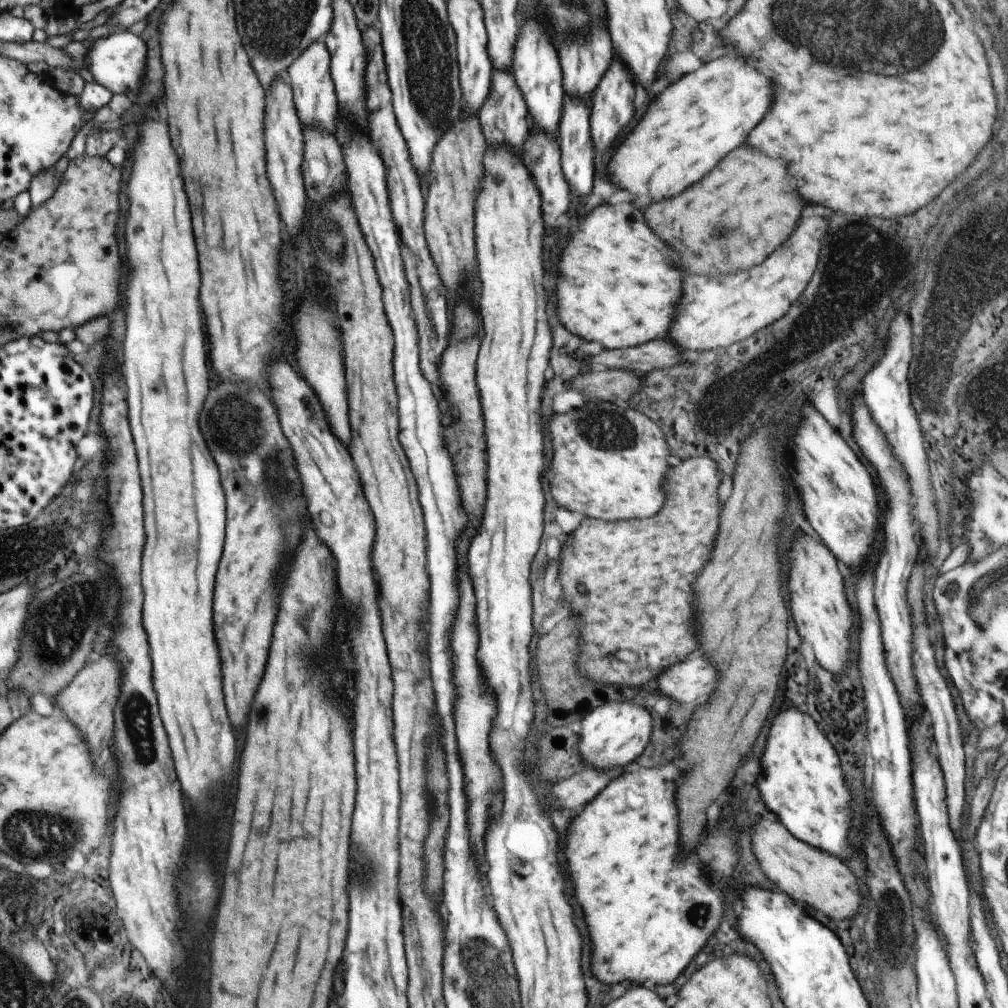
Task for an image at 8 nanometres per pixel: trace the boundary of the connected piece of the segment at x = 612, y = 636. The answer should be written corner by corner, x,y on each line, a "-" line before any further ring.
688,458
688,460
681,460
678,466
673,466
668,469
665,481
663,482
663,491
666,496
664,506
662,510
652,516
652,518
621,520
616,522
603,521
598,518
584,518
581,521
580,526
577,526
572,534
568,536
566,540
566,548
562,548
562,554
558,558
558,566
560,566
560,584
562,584
562,590
564,590
564,598
570,602
572,606
572,612
576,614
576,620
578,620
578,626
580,626
580,638
579,638
579,655
577,656
577,670
582,677
599,683
600,685
626,685
627,687
638,687
648,680
654,680
658,674
676,664
676,662
682,662
690,652
692,648
696,648
696,640
692,640
692,582
696,580
700,568
706,564
708,556
710,556
710,550
714,546
714,538
716,538
716,532
718,532
718,468
716,464
710,460
710,458

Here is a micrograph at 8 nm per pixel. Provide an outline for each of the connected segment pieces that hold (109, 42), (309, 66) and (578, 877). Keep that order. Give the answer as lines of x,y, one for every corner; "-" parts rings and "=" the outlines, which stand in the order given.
112,30
106,36
98,37
91,42
85,55
86,68
92,73
93,79
113,95
128,94
140,88
142,74
146,70
146,46
144,41
132,32
=
324,39
313,42
299,54
286,69
285,77
293,90
293,101
303,128
308,125
324,127
335,134
335,124
340,118
339,102
331,77
331,56
=
670,764
668,768
660,770
660,768
642,768
636,766
626,769
622,774
616,776
610,781
588,804
584,805
584,810
574,817
574,822
568,828
568,838
566,838
566,860
568,860
568,872
574,882
574,894
578,898
578,904
584,912
584,920
586,920
586,928
592,940
592,974
596,970
596,978
604,984
616,984
616,982
631,982
633,986
643,986
643,982
652,982
656,986
659,984
670,985
678,975
690,964
690,960
698,954
701,948
708,944
708,940
713,936
720,924
720,919
724,915
724,898
722,898
722,890
726,890
724,886
728,882
732,882
732,868
736,864
736,846
732,844
732,840
726,840
724,836
724,844
720,842
720,834
712,834
710,838
706,838
698,850
688,856
682,858
680,852
680,830
678,830
678,810
674,804
674,790
676,790
676,780
680,778
680,772
674,764

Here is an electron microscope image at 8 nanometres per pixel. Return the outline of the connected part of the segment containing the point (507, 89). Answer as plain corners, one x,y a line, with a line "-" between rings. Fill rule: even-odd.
493,69
492,82
489,97
477,112
482,132
486,136
488,145
499,147
510,145
518,153
522,152
522,144
526,140
530,130
530,114
526,108
526,101
522,91
514,78
512,71
-
528,118
528,120
526,120

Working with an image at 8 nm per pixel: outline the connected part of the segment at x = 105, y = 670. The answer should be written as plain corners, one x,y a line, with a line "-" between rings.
108,654
102,655
94,664
86,664
74,677
74,680
54,698
56,712
62,713
85,740
94,762
99,758
104,746
110,746
114,730
114,709
121,687
121,669
116,659

